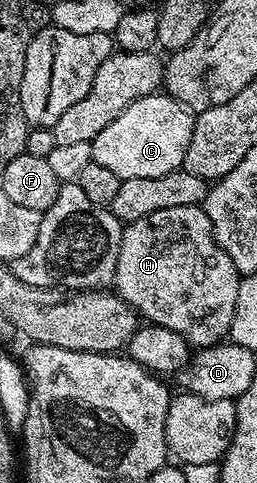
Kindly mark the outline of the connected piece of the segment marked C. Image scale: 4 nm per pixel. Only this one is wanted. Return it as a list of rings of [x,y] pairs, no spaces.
[[[153,94],[134,101],[98,138],[91,142],[92,158],[98,166],[106,166],[120,180],[126,178],[158,178],[177,171],[186,158],[194,116],[167,94]]]

